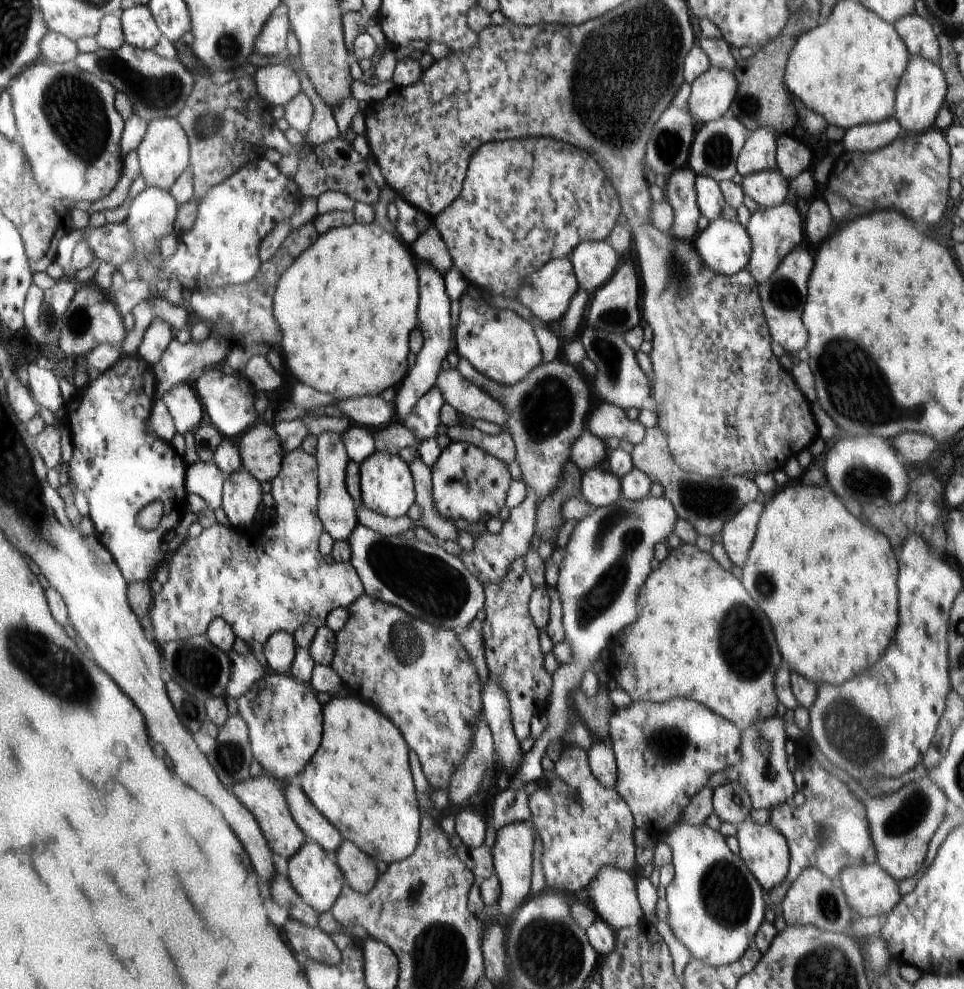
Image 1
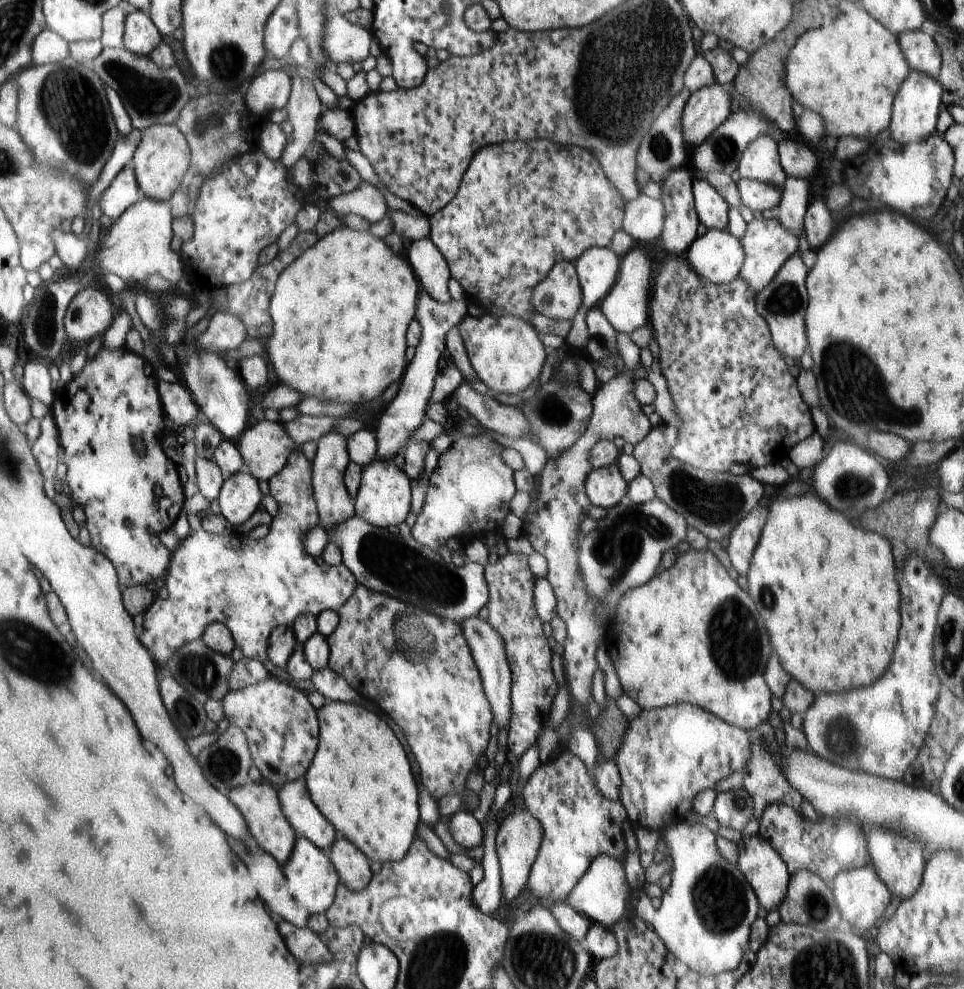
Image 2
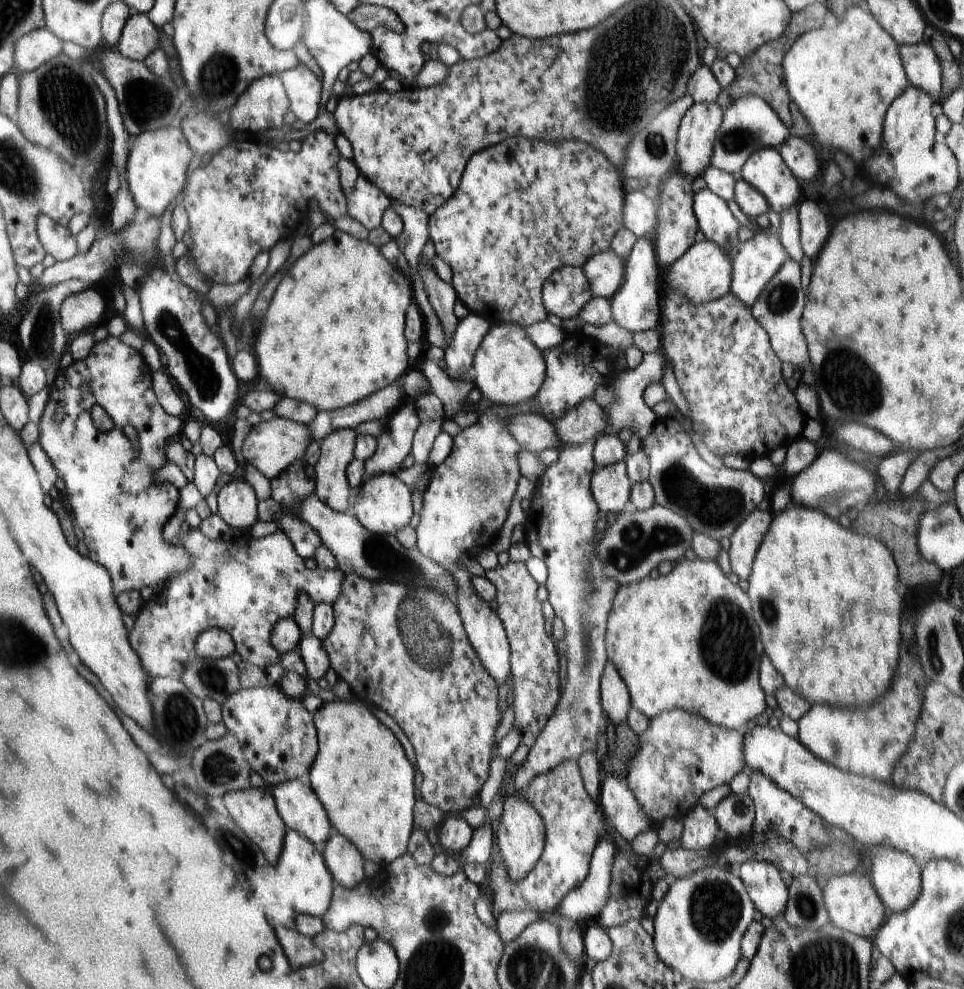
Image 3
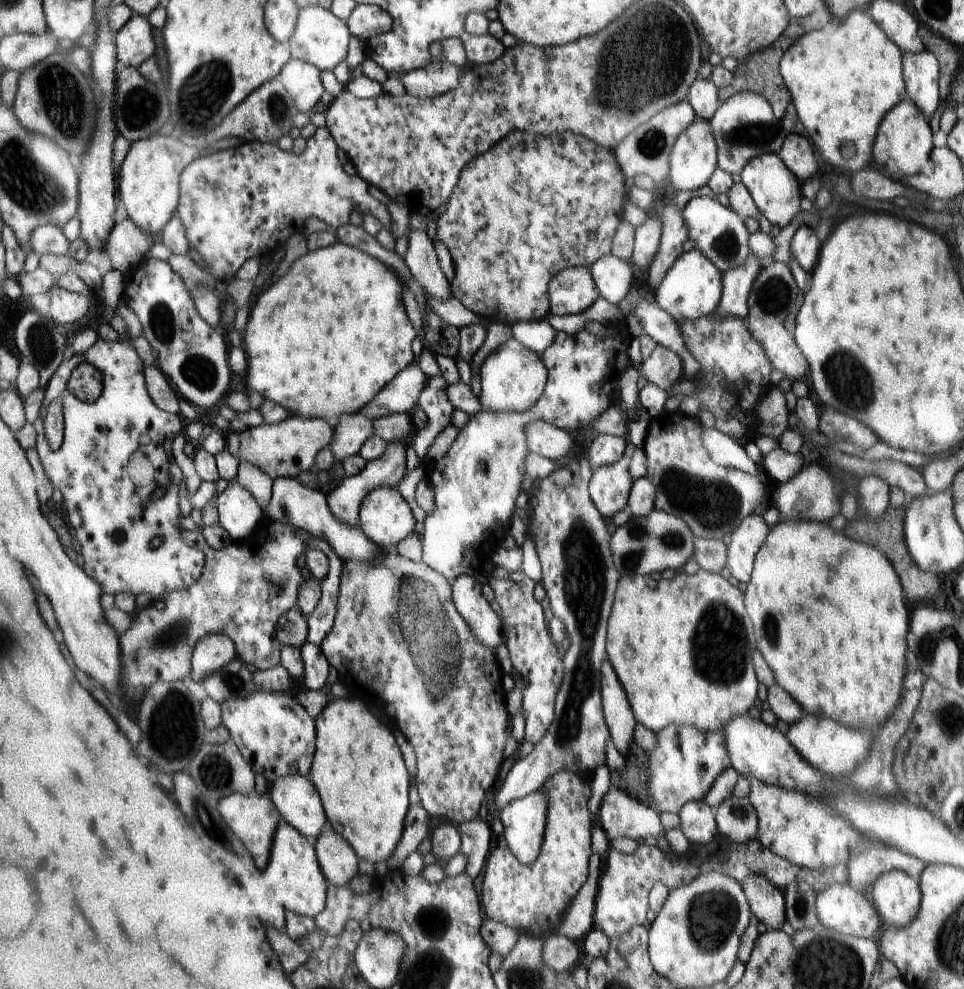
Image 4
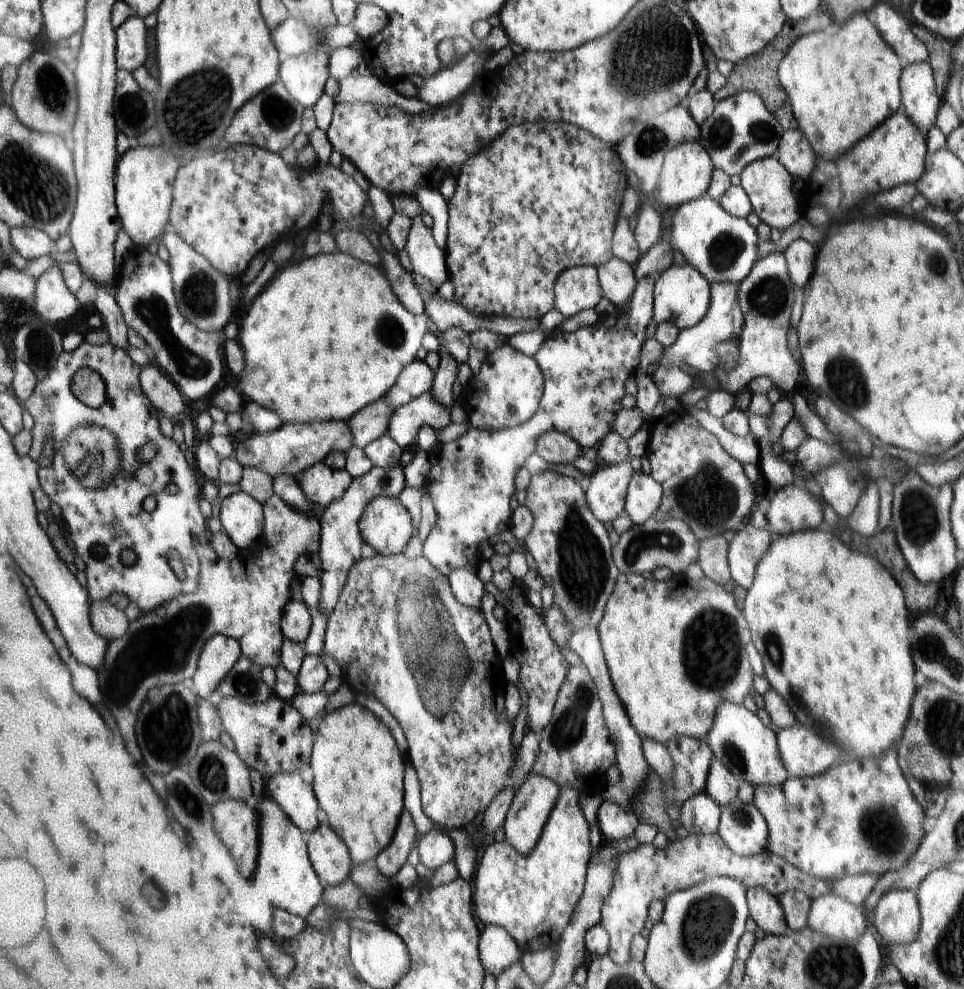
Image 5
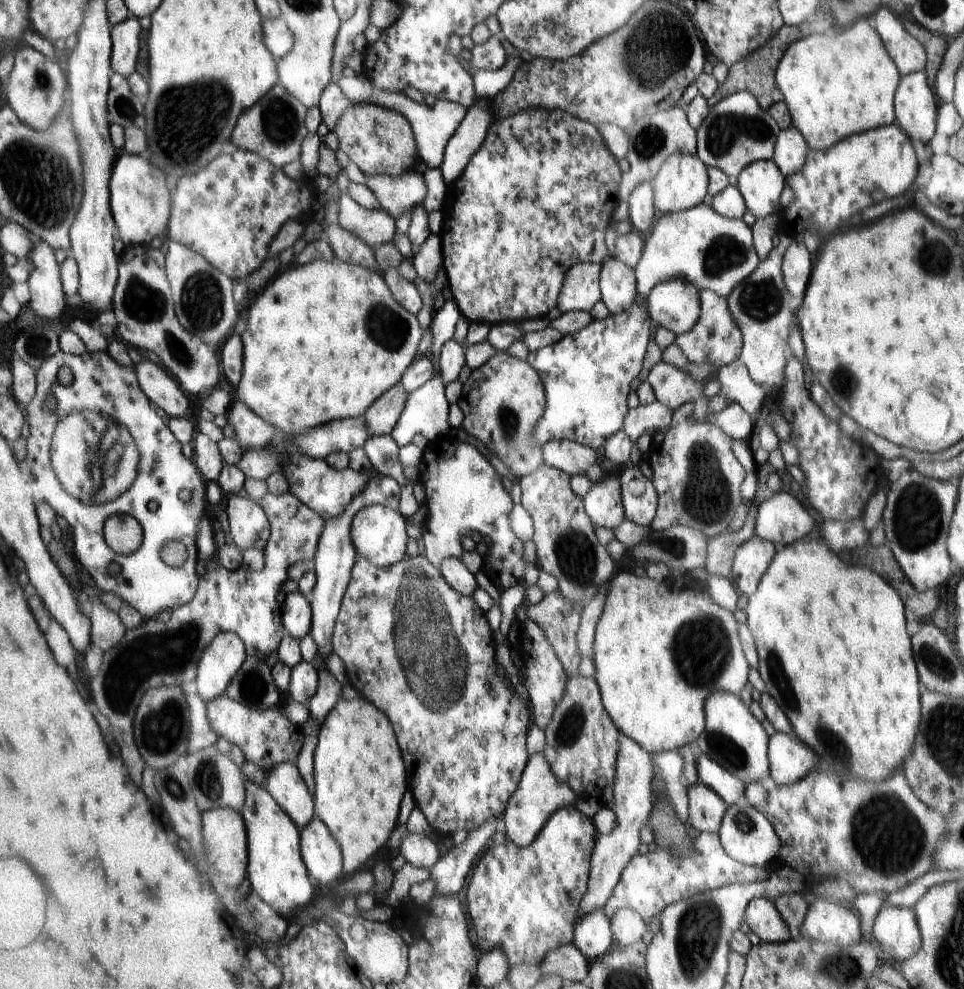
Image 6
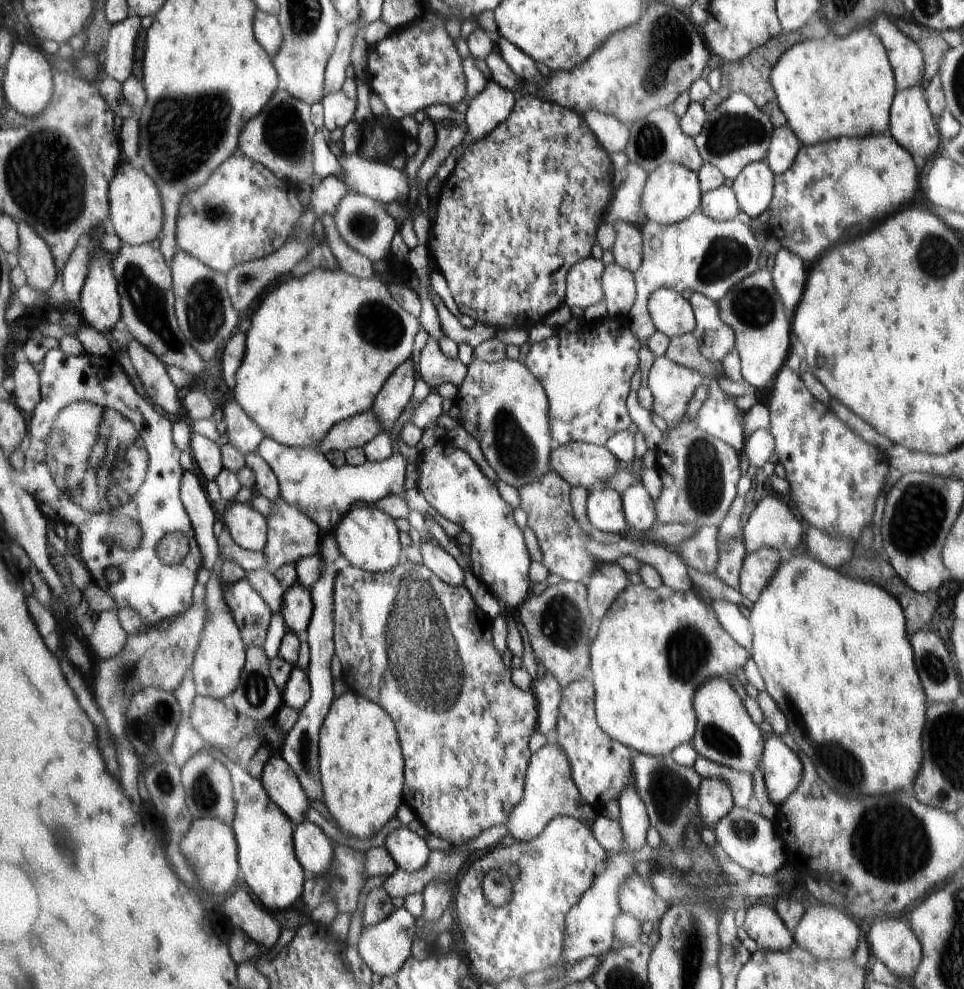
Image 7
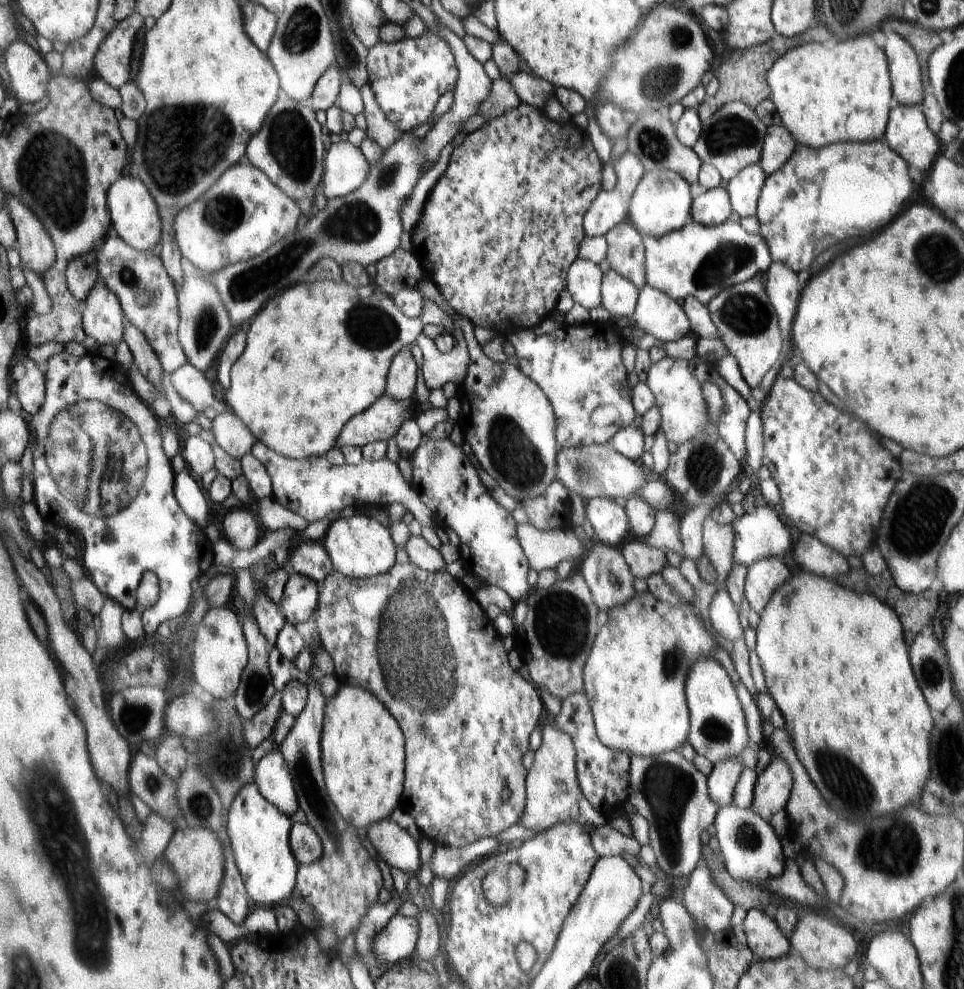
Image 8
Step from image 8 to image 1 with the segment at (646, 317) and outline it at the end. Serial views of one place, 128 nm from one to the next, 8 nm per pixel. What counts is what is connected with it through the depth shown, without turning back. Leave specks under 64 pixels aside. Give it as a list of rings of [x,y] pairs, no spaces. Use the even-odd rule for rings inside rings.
[[[722,217],[710,221],[694,242],[701,261],[720,275],[734,275],[746,269],[753,252],[752,239],[745,227]]]

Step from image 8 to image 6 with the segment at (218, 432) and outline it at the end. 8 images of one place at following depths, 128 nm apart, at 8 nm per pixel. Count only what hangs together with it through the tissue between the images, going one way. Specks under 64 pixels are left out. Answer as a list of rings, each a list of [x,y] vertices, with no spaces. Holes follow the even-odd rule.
[[[236,399],[228,414],[228,422],[233,425],[235,438],[243,450],[263,449],[271,445],[275,428],[265,423],[242,401]]]

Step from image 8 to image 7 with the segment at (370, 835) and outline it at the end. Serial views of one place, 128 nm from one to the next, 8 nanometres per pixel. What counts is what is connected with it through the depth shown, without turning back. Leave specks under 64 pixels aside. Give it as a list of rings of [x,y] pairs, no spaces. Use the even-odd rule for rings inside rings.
[[[406,826],[396,828],[387,835],[385,847],[395,865],[407,873],[424,869],[429,862],[431,850],[426,841]]]

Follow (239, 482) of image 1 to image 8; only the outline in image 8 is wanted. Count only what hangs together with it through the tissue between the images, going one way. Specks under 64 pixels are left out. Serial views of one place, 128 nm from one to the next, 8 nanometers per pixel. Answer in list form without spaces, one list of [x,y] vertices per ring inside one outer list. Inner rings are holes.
[[[242,508],[229,511],[223,526],[228,539],[237,549],[245,551],[258,544],[258,524],[250,512]]]

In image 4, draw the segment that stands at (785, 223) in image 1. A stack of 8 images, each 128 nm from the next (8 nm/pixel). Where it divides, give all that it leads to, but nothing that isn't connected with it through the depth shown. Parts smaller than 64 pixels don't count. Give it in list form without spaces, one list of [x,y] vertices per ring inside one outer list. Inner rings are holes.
[[[754,256],[737,269],[721,274],[723,287],[716,310],[719,321],[726,317],[745,319],[749,316],[749,292],[763,266],[764,263]]]

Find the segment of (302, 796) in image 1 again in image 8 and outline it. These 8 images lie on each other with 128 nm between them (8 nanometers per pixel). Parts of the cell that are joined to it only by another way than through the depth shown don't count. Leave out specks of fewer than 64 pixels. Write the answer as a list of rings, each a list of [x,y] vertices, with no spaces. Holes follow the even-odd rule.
[[[273,750],[258,761],[255,785],[278,810],[292,816],[300,808],[292,771],[281,750]]]

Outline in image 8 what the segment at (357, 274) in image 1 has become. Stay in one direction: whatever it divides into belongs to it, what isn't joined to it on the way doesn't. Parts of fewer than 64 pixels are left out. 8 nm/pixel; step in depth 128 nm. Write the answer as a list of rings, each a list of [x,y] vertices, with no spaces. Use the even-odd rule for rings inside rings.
[[[344,280],[338,284],[328,281],[314,282],[314,284],[298,282],[296,286],[292,286],[290,290],[284,290],[278,298],[274,298],[274,302],[270,302],[270,306],[266,306],[266,310],[262,310],[262,314],[257,314],[257,316],[258,318],[254,317],[250,322],[250,330],[247,332],[248,340],[245,342],[246,352],[243,352],[234,362],[233,383],[231,389],[227,391],[226,403],[234,409],[236,416],[247,426],[256,441],[263,442],[270,450],[292,460],[302,460],[309,456],[325,456],[330,450],[338,447],[339,437],[346,424],[354,416],[371,407],[374,404],[372,400],[378,400],[384,394],[384,384],[387,384],[386,374],[389,374],[392,368],[394,356],[399,350],[409,348],[411,344],[416,343],[416,338],[425,332],[426,327],[419,318],[406,318],[400,309],[394,306],[390,296],[376,283],[365,287],[355,287]]]

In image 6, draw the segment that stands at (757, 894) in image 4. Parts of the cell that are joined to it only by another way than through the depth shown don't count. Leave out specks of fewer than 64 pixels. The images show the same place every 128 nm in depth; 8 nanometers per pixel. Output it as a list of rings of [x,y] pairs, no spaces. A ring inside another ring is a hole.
[[[771,897],[753,898],[745,912],[746,924],[761,941],[781,943],[791,939],[788,925],[777,911]]]

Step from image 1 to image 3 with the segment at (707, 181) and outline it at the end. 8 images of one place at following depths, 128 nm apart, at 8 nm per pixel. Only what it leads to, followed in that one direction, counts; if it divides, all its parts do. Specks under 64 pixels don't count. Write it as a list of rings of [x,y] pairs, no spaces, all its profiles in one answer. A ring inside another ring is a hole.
[[[704,188],[693,196],[693,213],[705,238],[721,247],[730,258],[736,257],[744,243],[738,238],[738,220],[726,202]]]

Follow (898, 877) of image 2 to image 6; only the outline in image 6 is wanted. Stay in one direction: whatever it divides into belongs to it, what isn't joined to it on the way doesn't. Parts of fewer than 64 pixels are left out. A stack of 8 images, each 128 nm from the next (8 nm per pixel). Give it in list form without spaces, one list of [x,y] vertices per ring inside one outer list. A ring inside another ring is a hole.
[[[881,908],[871,932],[885,959],[903,963],[921,950],[922,938],[913,909]]]

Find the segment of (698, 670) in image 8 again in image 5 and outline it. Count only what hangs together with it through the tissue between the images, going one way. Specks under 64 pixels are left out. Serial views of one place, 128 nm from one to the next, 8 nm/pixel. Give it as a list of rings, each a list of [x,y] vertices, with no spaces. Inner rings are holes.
[[[722,701],[714,713],[713,726],[706,742],[717,758],[738,782],[751,785],[777,785],[789,776],[779,756],[777,734],[767,727],[757,714],[748,712],[744,705],[732,701]]]

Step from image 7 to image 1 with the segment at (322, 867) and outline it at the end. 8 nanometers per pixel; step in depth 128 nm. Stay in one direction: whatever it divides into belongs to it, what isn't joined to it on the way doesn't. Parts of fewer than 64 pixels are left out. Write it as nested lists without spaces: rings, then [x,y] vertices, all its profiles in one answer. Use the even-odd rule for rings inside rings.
[[[346,841],[337,850],[338,864],[345,873],[347,883],[355,891],[369,893],[378,881],[376,860],[365,853],[353,842]]]

